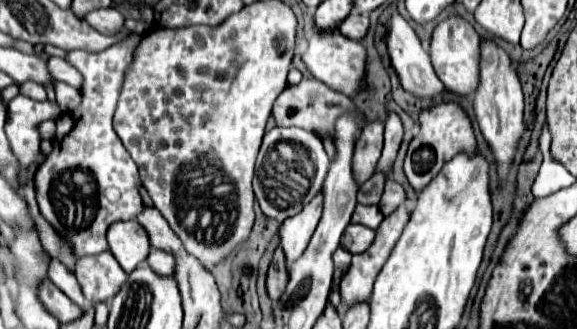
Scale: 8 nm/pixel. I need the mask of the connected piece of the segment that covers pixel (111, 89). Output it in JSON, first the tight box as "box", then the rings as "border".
{"box":[35,35,143,261],"border":[[[131,35],[105,51],[91,53],[77,49],[67,51],[65,57],[67,63],[83,75],[83,85],[79,89],[81,103],[77,109],[63,113],[55,121],[57,131],[53,137],[53,149],[35,173],[35,195],[41,215],[53,225],[59,237],[71,243],[77,261],[107,251],[107,227],[115,221],[135,219],[143,207],[137,191],[141,185],[137,165],[111,125],[121,81],[139,41],[141,35]]]}

